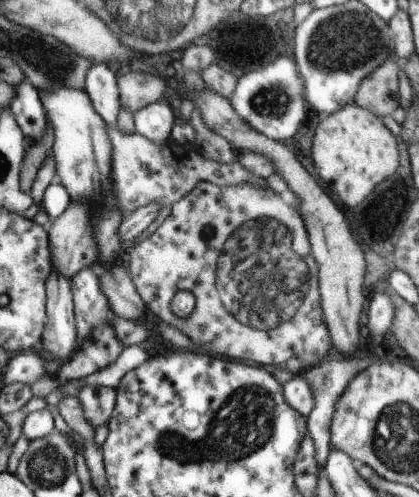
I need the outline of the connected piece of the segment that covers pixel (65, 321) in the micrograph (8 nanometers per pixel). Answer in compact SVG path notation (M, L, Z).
M52 272L47 280L48 320L41 339L42 348L50 355L68 362L74 354L76 322L73 312L70 278Z

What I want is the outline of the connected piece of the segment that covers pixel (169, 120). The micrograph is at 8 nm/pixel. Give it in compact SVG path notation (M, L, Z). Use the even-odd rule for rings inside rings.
M152 102L134 112L134 132L154 143L160 143L169 138L175 117L176 109L169 102Z

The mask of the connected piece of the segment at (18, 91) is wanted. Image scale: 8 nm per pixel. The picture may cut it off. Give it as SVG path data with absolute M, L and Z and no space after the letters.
M25 78L13 88L14 93L7 107L16 117L17 124L24 133L25 144L31 142L31 138L39 140L43 136L45 116L38 90Z

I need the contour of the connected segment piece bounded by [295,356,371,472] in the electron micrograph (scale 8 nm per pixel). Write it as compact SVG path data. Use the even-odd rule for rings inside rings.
M343 358L343 360L327 360L321 361L321 364L315 365L313 368L304 372L303 369L295 374L299 378L303 377L312 392L314 400L313 408L311 412L306 416L308 420L308 436L314 444L314 455L318 464L318 472L321 470L322 464L326 460L326 456L330 451L330 420L334 411L334 404L336 398L343 392L347 382L357 374L361 372L363 368L367 368L371 364L369 358Z

